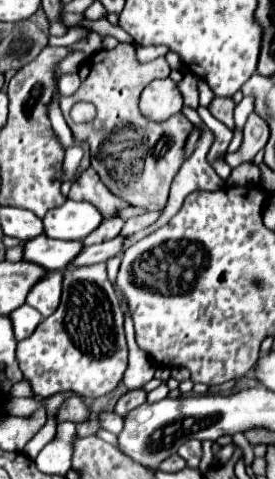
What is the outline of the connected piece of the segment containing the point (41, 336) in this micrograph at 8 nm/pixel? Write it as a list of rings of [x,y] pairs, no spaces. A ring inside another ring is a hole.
[[[105,263],[71,267],[63,277],[63,295],[57,311],[43,319],[37,329],[17,343],[17,363],[37,397],[51,397],[59,391],[75,391],[81,397],[101,397],[113,391],[127,369],[127,341],[123,331],[123,311],[117,293],[107,279]]]

